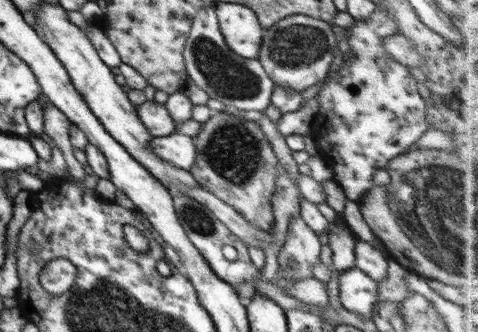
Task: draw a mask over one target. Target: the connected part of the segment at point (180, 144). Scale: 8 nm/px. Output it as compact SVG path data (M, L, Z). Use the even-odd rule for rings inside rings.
M173 133L169 136L154 137L150 149L154 155L187 171L196 162L196 145L193 138L186 134Z

